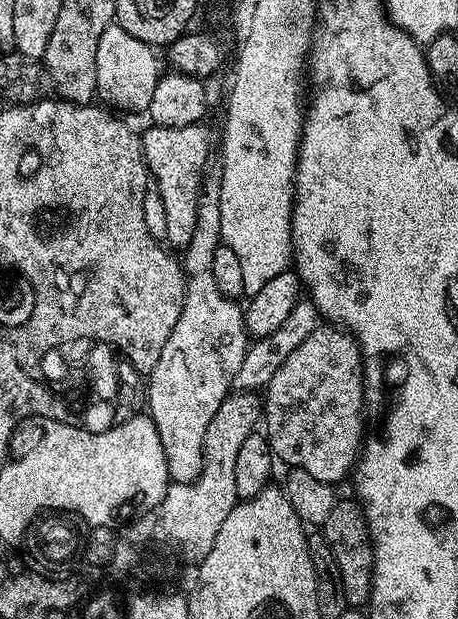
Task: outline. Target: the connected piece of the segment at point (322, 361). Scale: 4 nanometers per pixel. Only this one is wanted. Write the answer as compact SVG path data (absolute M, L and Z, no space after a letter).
M331 323L321 324L278 367L262 397L262 429L268 438L273 458L285 467L301 469L324 484L335 486L356 467L366 436L364 408L364 358L352 334Z

